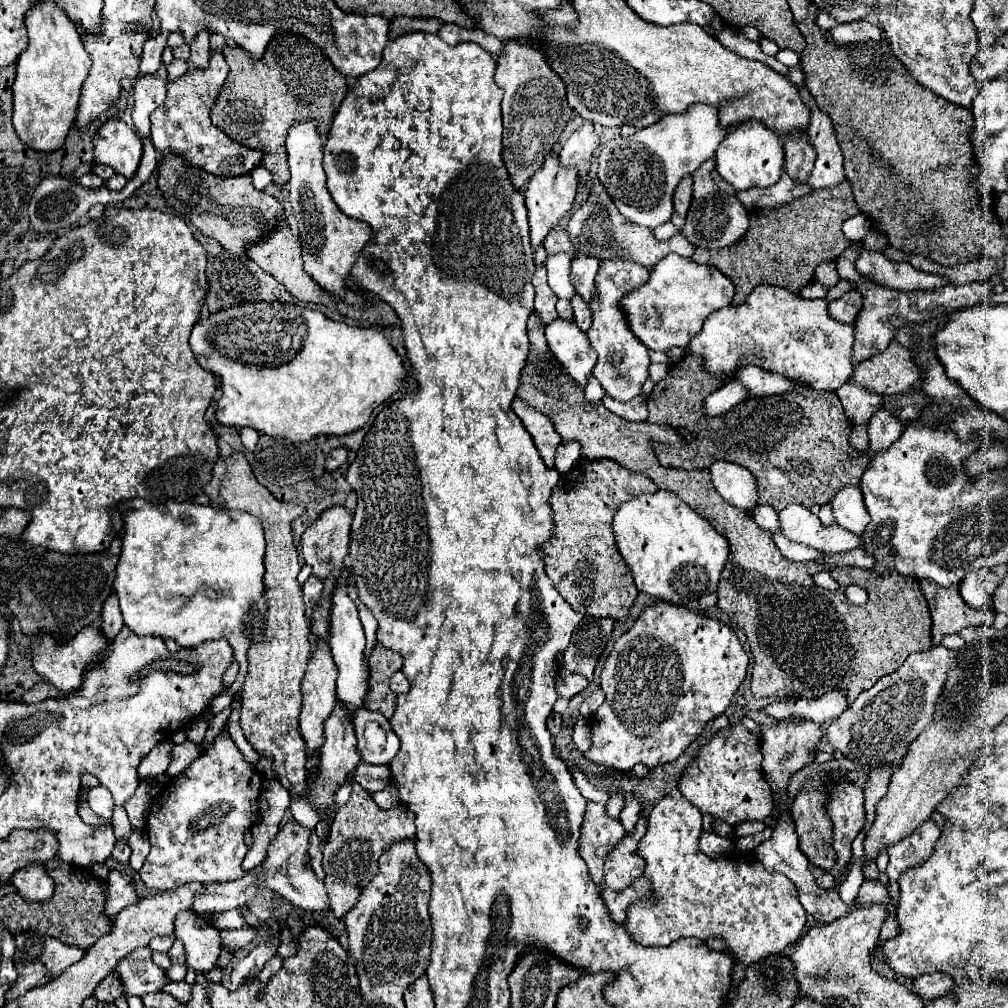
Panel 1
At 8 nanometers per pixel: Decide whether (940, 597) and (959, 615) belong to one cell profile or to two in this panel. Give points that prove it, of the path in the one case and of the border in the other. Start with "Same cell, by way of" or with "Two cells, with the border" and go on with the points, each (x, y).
Same cell, by way of (950, 607)

